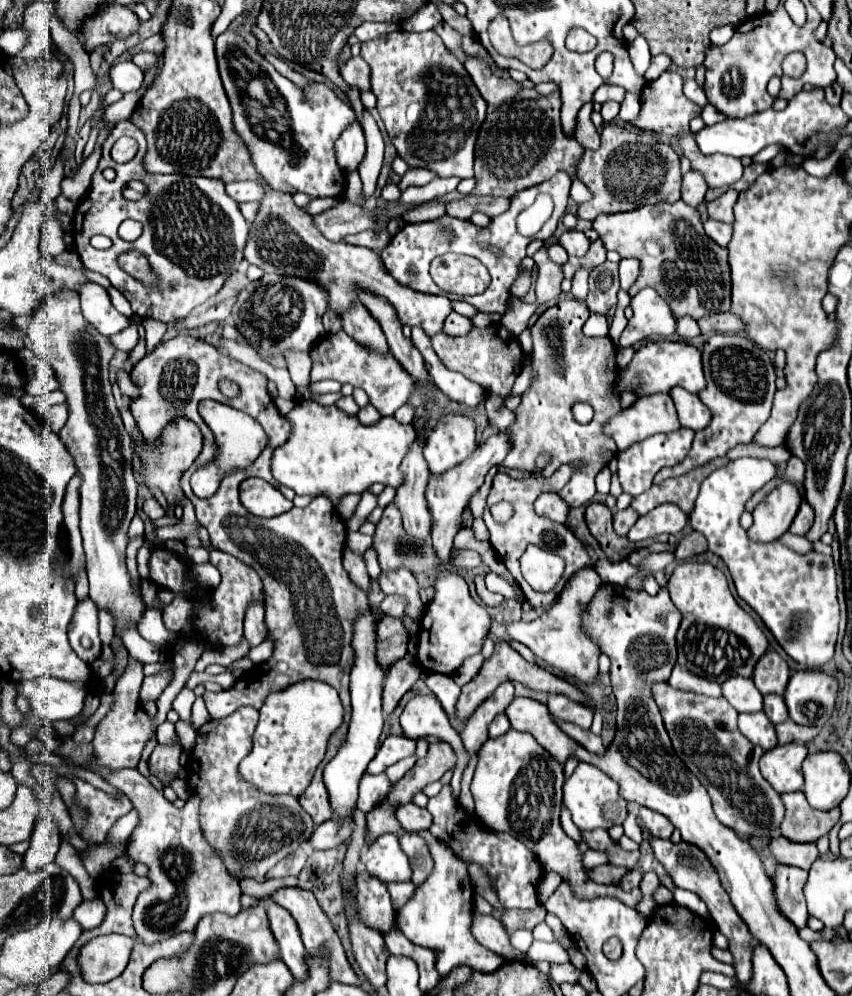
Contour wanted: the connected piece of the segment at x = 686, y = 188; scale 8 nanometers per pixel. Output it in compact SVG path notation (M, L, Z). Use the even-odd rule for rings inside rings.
M690 169L684 175L684 179L682 179L682 199L688 205L698 207L700 201L704 199L704 195L706 195L706 189L708 189L708 185L706 185L706 181L704 181L704 177L702 177L700 171Z

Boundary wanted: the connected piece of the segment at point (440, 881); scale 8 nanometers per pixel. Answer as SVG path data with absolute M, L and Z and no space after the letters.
M422 831L420 837L428 841L430 853L434 857L432 875L416 889L416 895L398 911L398 927L400 931L420 947L432 947L438 951L436 971L440 977L446 977L454 967L468 965L470 969L492 973L496 971L504 959L490 949L482 947L470 933L472 923L472 881L466 871L466 865L448 849L444 843L432 837L430 831Z

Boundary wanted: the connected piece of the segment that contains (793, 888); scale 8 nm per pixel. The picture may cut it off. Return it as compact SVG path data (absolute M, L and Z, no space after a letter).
M778 865L774 883L776 883L776 899L782 909L782 913L798 927L802 929L808 921L808 911L806 911L806 901L802 887L808 879L808 873L798 867L788 867L788 865Z

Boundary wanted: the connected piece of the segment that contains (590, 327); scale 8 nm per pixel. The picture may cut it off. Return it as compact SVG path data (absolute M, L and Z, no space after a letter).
M590 312L590 316L583 326L583 333L589 337L607 336L609 325L605 315Z

